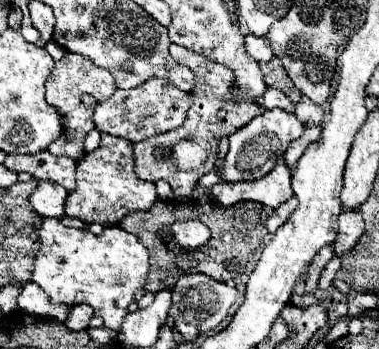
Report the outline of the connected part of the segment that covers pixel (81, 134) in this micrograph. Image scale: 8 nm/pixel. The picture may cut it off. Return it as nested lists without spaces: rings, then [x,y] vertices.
[[[64,51],[64,57],[60,61],[56,61],[48,81],[46,81],[46,103],[50,103],[60,115],[64,115],[62,121],[62,135],[58,137],[56,143],[50,145],[50,153],[54,155],[64,155],[64,157],[72,157],[76,161],[80,161],[84,157],[84,137],[94,129],[94,121],[92,121],[92,109],[88,109],[82,103],[82,95],[94,95],[98,99],[104,99],[112,93],[112,75],[106,69],[100,69],[98,65],[94,65],[94,61],[86,55],[80,53],[72,53],[72,51]]]

